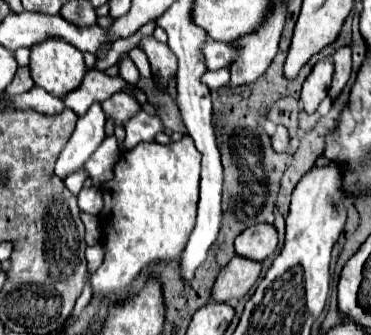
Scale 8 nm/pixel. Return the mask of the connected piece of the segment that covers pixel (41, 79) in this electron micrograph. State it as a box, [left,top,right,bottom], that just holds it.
[29,36,87,98]

